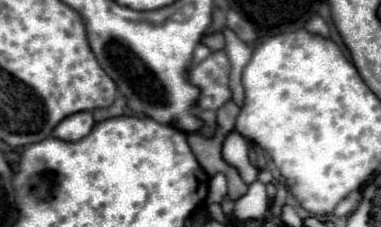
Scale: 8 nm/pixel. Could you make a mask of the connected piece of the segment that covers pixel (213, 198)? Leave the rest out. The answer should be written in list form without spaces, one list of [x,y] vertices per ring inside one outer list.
[[[217,173],[209,181],[209,191],[207,191],[207,197],[205,197],[205,205],[221,203],[225,195],[227,195],[227,179],[225,179],[223,173]]]

